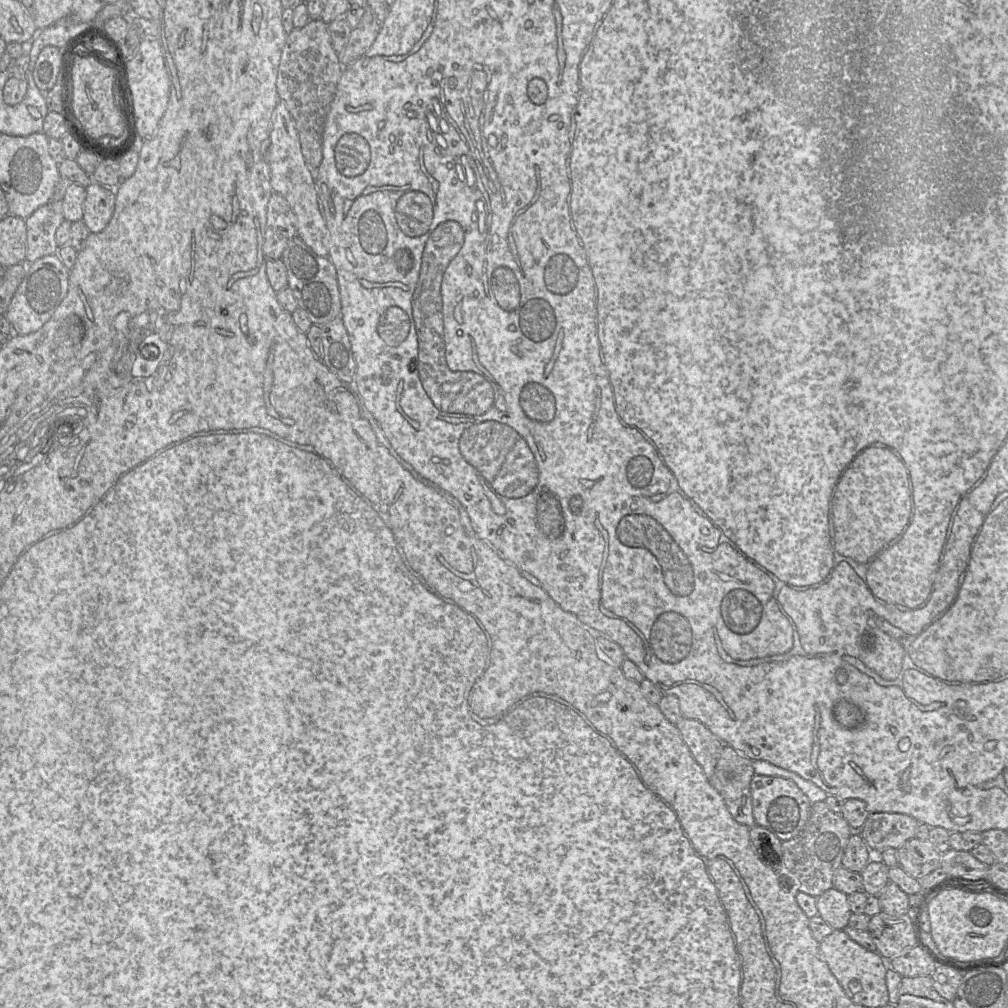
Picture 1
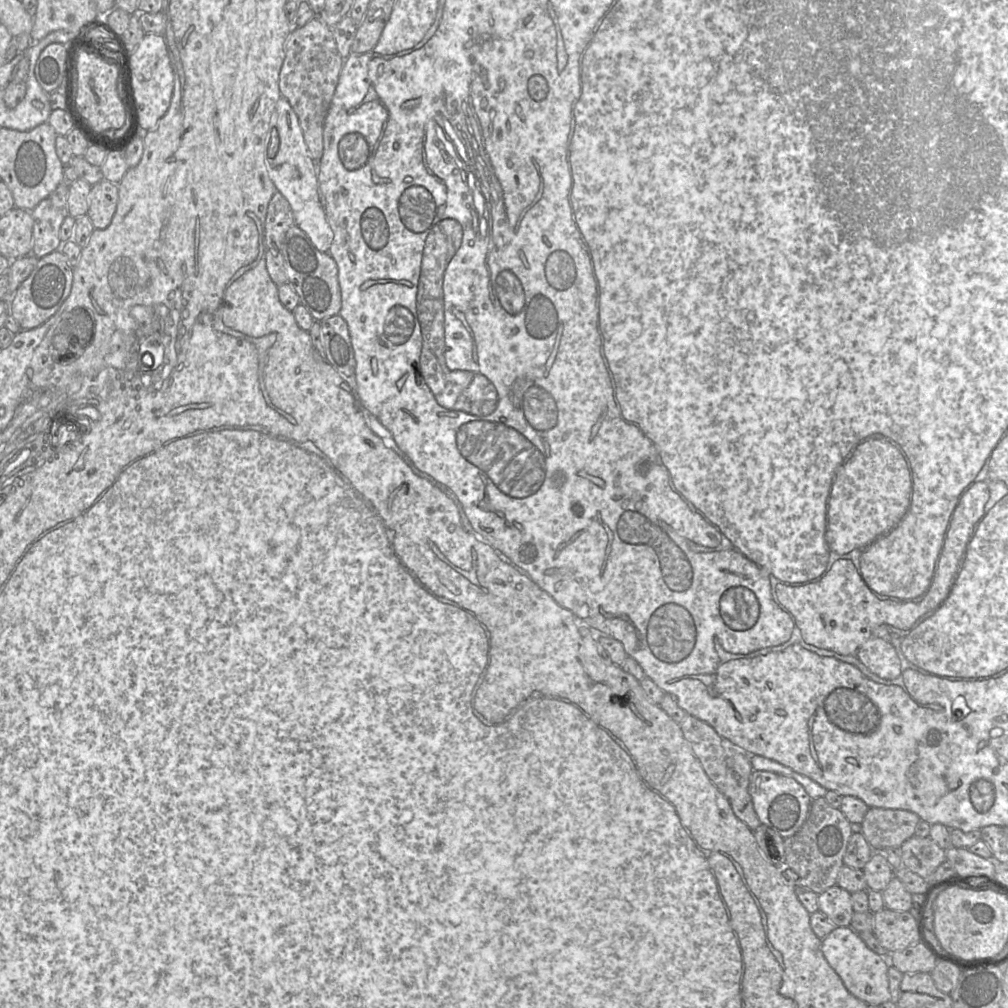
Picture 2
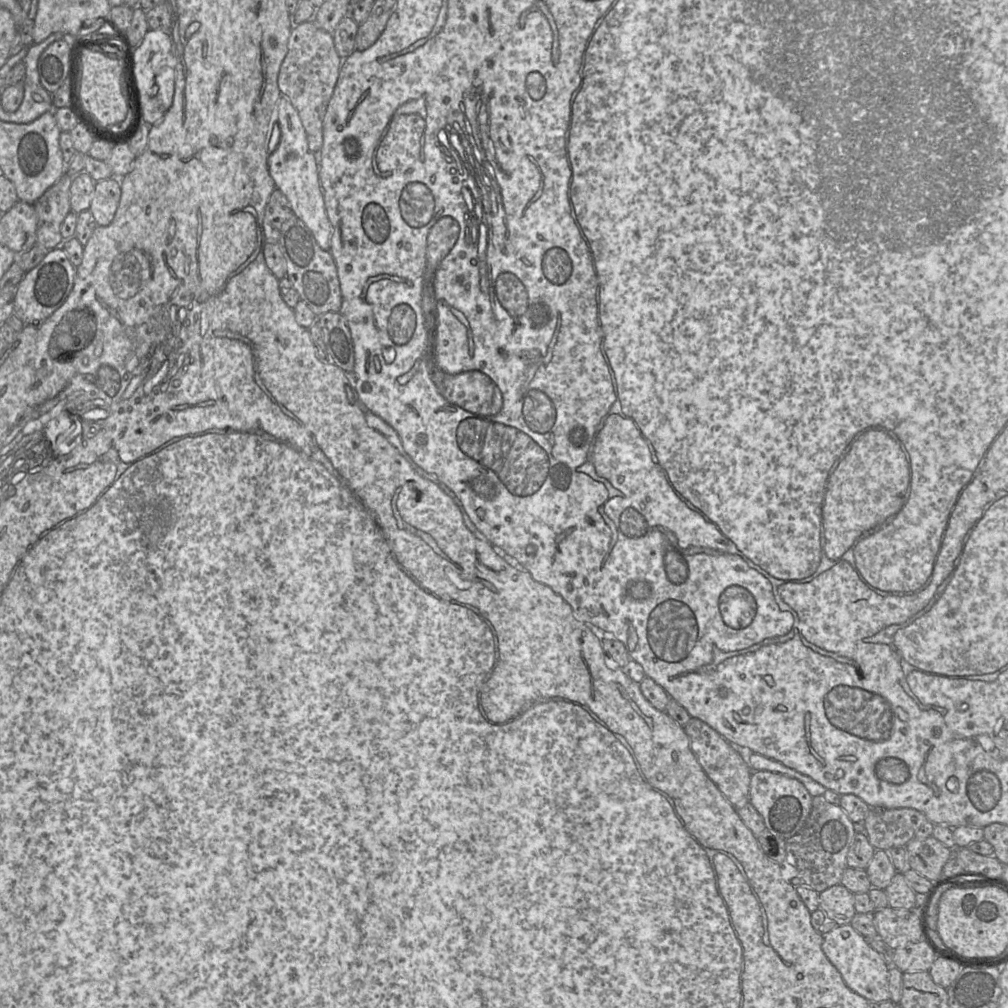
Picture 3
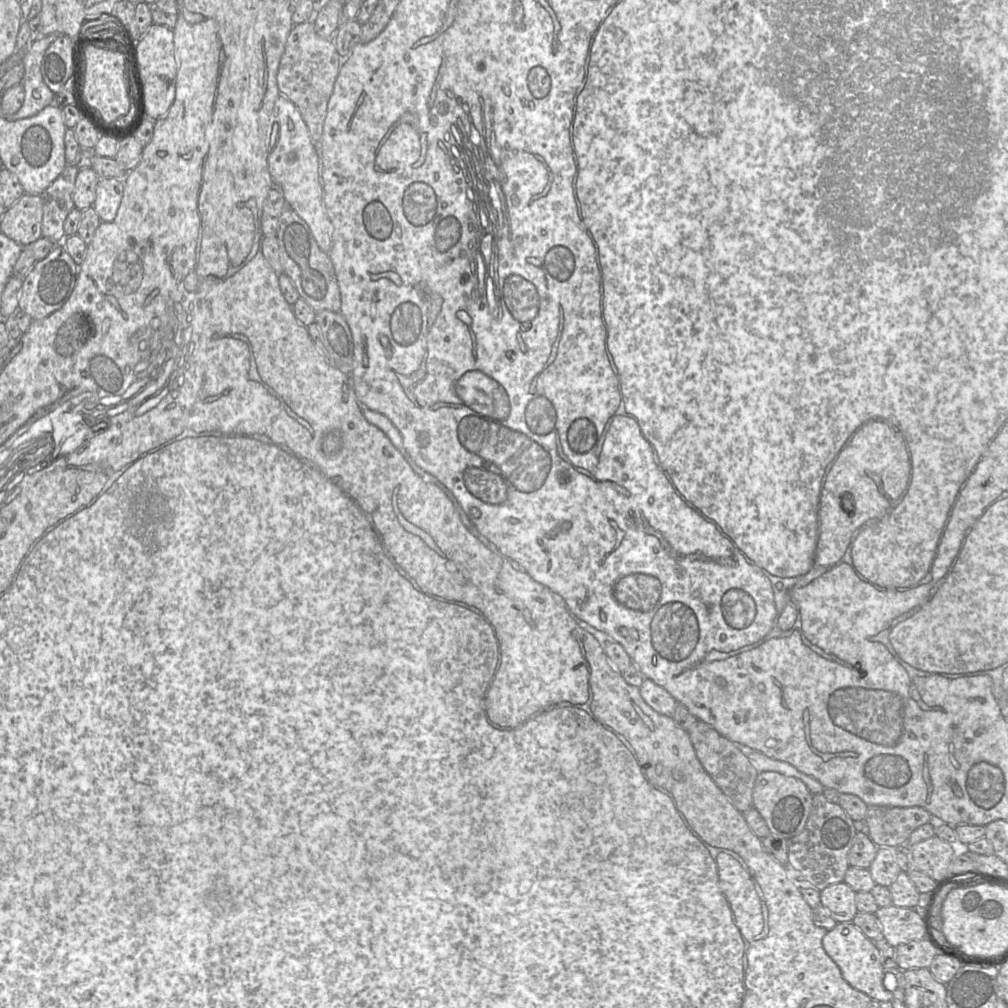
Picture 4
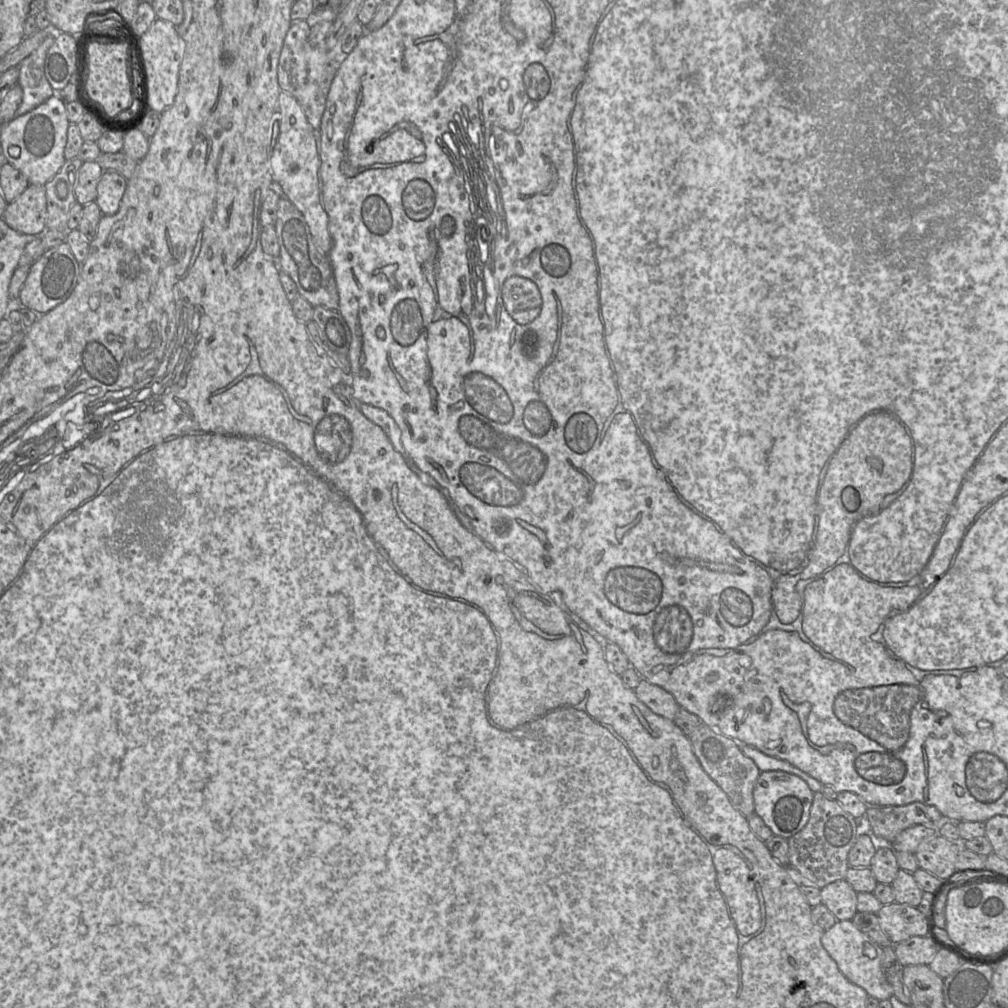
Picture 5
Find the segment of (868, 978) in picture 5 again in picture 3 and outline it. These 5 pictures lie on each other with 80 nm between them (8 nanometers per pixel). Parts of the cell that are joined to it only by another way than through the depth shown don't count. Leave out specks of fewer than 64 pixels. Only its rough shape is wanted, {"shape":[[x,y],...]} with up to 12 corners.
{"shape":[[851,924],[822,949],[852,991],[891,1001],[889,967]]}

